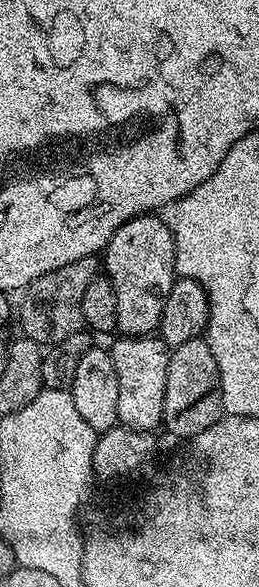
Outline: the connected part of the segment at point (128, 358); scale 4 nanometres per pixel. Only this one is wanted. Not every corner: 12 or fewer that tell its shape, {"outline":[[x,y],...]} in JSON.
{"outline":[[158,335],[109,346],[118,425],[163,424],[171,346]]}

